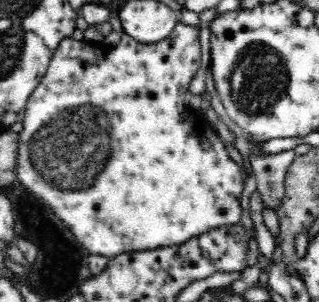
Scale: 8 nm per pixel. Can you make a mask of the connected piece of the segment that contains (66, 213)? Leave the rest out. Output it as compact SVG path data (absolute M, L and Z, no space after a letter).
M177 24L169 37L153 44L141 44L123 33L121 41L115 47L97 46L83 40L76 41L66 38L58 45L45 76L29 96L23 121L24 127L19 133L17 180L53 207L53 211L75 233L77 241L83 247L87 247L89 253L112 258L122 253L175 247L175 245L183 245L189 239L193 239L211 228L240 223L242 210L239 199L241 199L243 191L242 168L229 158L222 139L206 116L191 108L189 104L185 104L185 93L189 91L190 81L195 78L201 67L198 33L199 29Z

